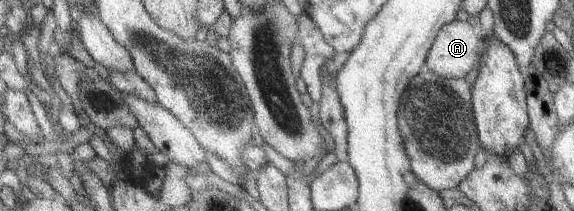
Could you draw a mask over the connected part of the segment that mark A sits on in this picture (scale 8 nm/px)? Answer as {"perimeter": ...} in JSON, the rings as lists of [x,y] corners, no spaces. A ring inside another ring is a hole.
{"perimeter":[[[450,21],[436,37],[426,69],[439,77],[463,78],[477,65],[484,37],[465,21]]]}

